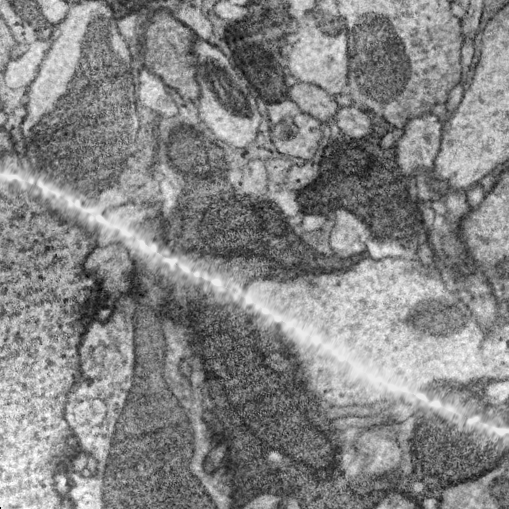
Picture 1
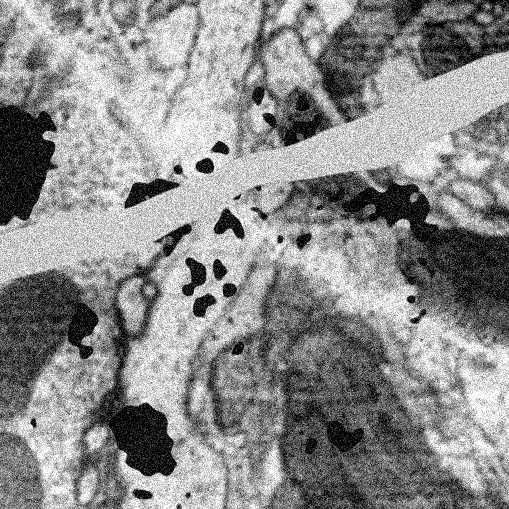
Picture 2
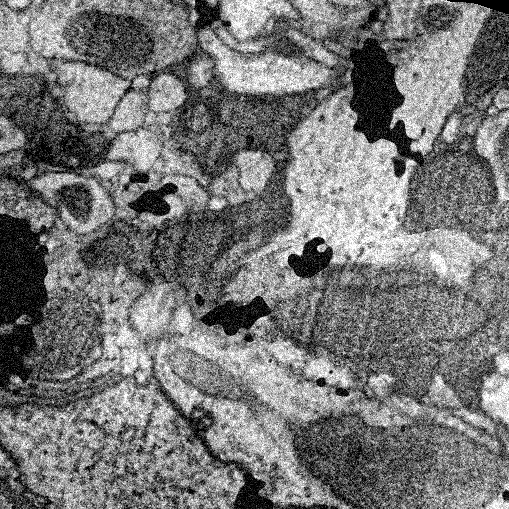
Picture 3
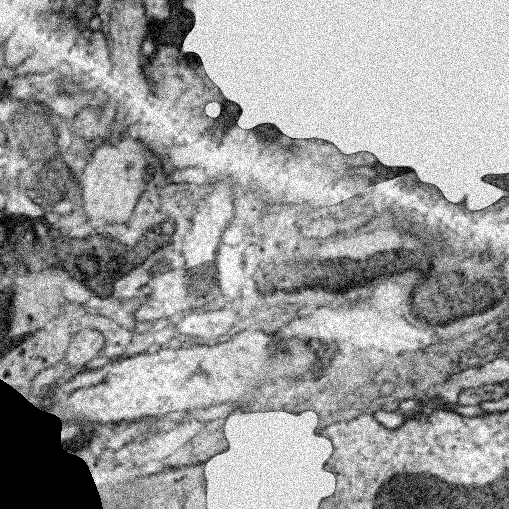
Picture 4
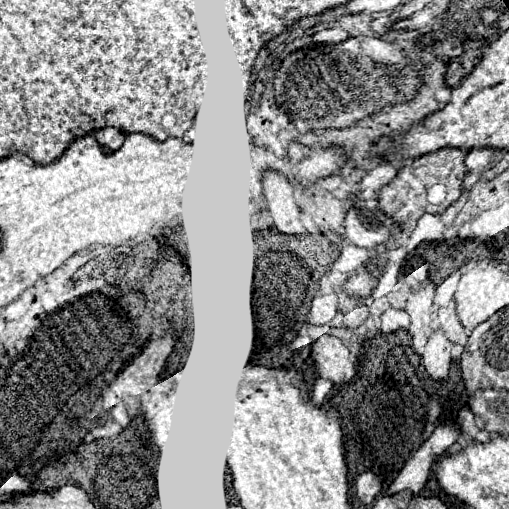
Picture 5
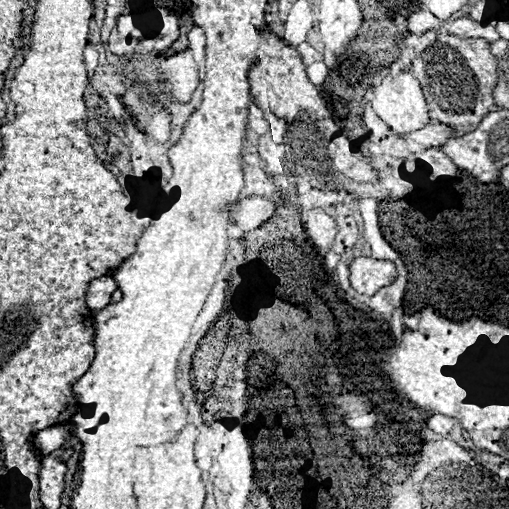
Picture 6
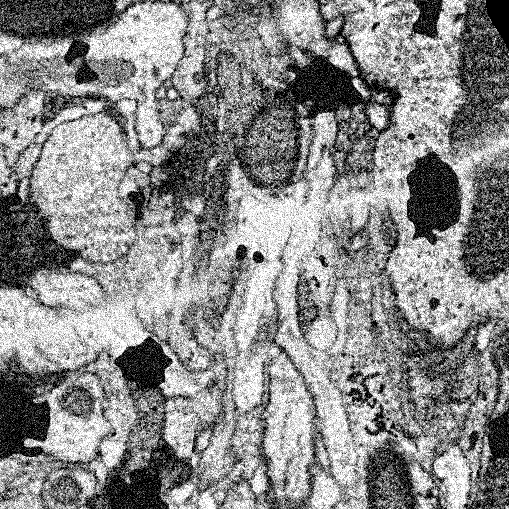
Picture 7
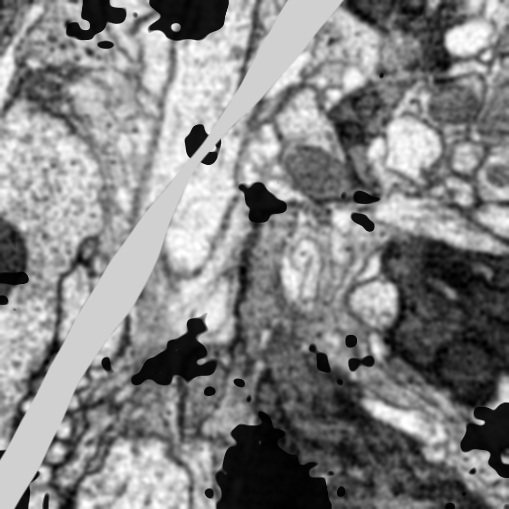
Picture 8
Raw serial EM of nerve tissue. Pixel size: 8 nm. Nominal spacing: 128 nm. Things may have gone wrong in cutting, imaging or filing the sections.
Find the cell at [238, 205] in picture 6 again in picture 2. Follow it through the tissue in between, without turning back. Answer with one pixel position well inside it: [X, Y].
[276, 191]

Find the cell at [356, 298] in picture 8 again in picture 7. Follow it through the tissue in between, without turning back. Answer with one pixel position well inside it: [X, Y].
[53, 289]

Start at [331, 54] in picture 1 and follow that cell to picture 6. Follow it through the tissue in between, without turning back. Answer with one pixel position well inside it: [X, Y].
[398, 100]

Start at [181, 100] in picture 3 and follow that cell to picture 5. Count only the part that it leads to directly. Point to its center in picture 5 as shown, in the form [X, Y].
[437, 350]

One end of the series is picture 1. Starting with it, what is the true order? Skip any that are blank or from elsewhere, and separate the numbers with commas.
1, 3, 5, 6, 2, 8, 4, 7

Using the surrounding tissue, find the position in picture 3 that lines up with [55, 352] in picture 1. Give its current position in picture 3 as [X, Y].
[201, 482]

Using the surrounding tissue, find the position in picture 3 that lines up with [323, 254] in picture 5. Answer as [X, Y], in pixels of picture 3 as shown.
[143, 228]

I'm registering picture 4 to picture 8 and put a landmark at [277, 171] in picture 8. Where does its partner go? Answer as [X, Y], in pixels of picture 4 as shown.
[213, 307]

